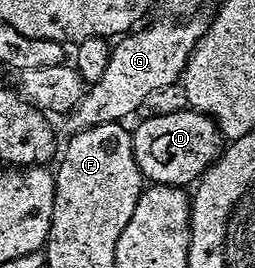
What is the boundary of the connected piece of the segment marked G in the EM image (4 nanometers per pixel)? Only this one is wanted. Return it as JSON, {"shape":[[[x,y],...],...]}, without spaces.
{"shape":[[[163,17],[160,23],[148,22],[116,38],[111,48],[109,65],[105,65],[105,73],[101,73],[96,83],[90,84],[77,106],[68,115],[62,116],[64,136],[70,137],[85,129],[93,129],[93,125],[127,121],[150,95],[174,83],[176,86],[182,80],[189,57],[207,32],[208,20],[193,18],[176,21],[171,17]]]}

